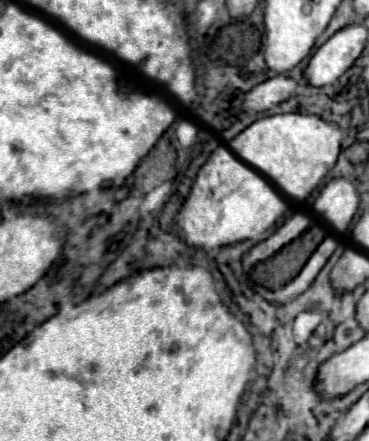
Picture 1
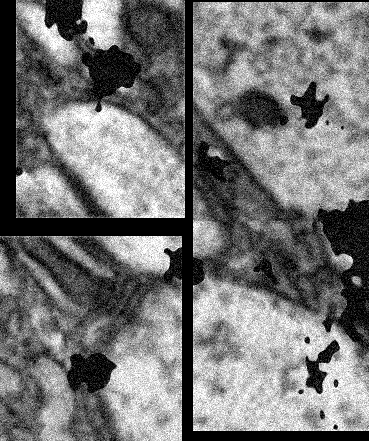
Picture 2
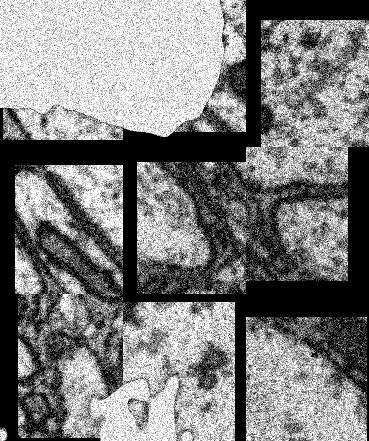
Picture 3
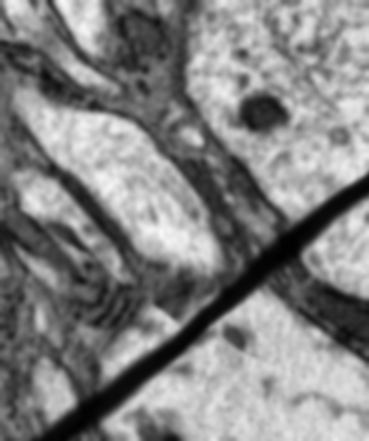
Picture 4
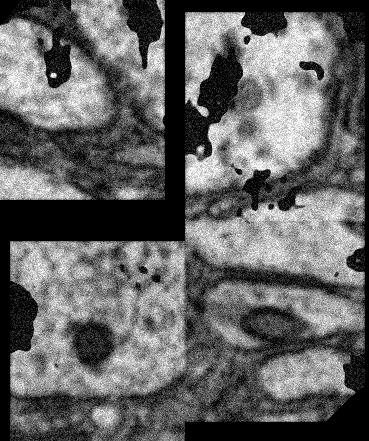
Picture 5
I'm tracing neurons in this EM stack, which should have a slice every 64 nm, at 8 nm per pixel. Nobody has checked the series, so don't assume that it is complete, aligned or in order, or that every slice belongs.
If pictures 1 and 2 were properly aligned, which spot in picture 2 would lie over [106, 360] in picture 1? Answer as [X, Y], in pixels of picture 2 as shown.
[264, 347]

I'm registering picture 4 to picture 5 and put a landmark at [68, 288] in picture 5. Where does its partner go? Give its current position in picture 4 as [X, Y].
[314, 96]

